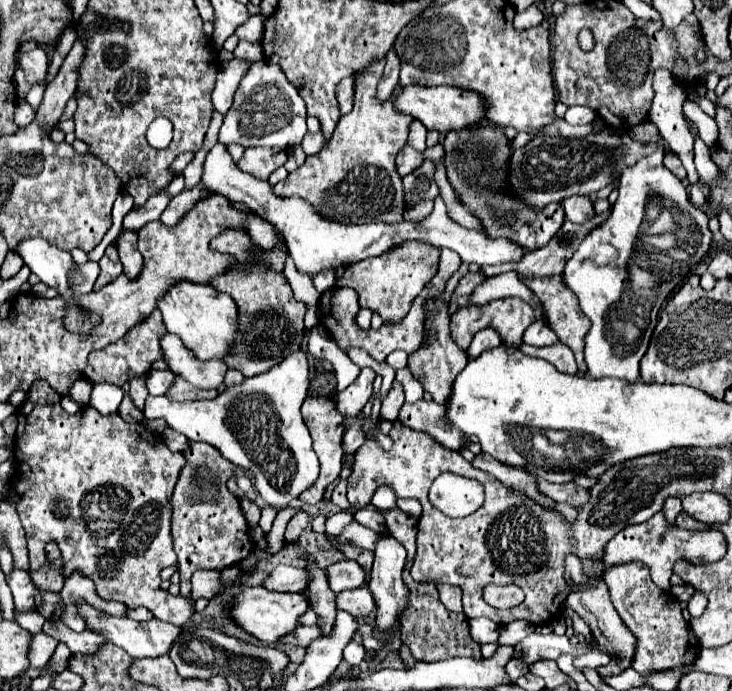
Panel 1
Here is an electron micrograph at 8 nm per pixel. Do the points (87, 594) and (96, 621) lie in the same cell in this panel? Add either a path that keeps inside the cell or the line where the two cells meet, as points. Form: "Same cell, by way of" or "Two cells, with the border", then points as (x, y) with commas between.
Two cells, with the border (77, 606), (77, 603), (84, 602), (84, 604), (89, 604), (93, 609), (101, 610), (109, 615), (125, 617)

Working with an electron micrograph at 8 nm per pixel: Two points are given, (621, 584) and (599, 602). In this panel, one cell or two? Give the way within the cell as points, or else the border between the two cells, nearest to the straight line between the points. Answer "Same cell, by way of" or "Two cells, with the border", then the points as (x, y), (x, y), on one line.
Two cells, with the border (602, 580), (606, 583), (613, 607), (617, 610), (626, 628), (636, 637), (637, 648), (635, 649), (632, 668)

